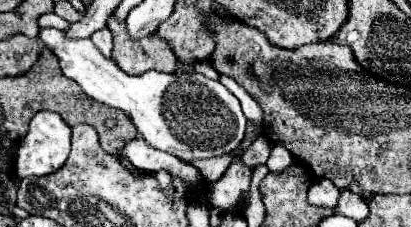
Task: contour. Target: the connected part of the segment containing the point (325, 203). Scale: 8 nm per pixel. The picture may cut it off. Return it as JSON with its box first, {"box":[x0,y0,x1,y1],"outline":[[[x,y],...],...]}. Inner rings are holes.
{"box":[308,179,340,207],"outline":[[[316,179],[308,191],[310,203],[318,207],[336,207],[338,197],[340,197],[340,191],[334,187],[334,183],[326,179]]]}

